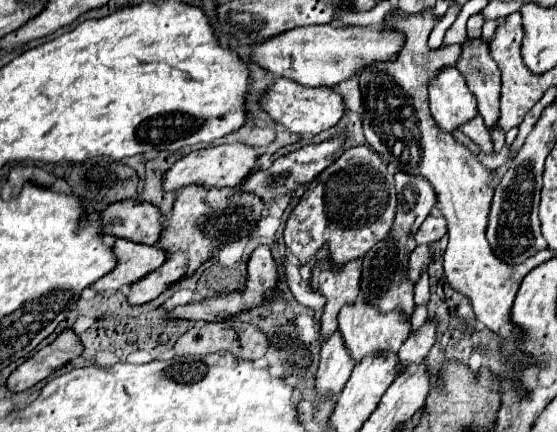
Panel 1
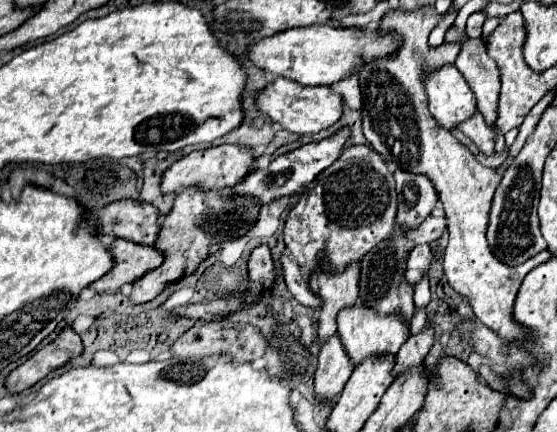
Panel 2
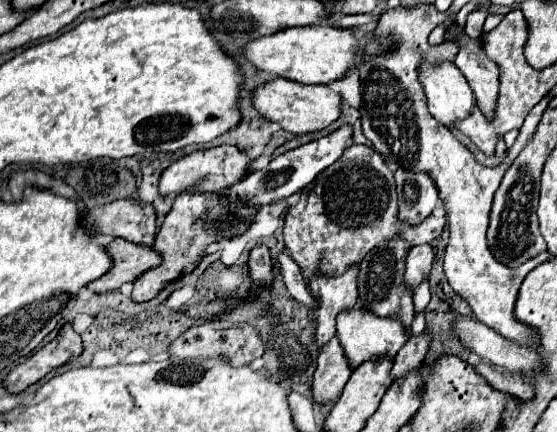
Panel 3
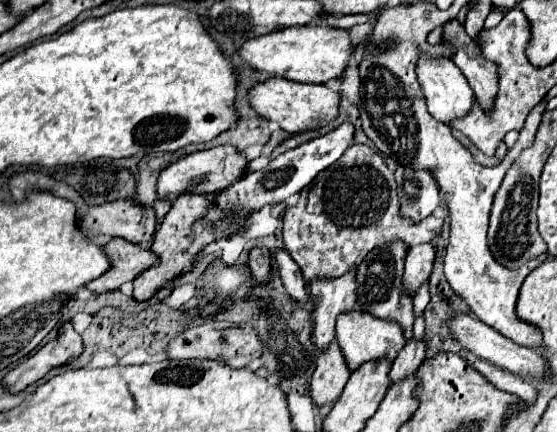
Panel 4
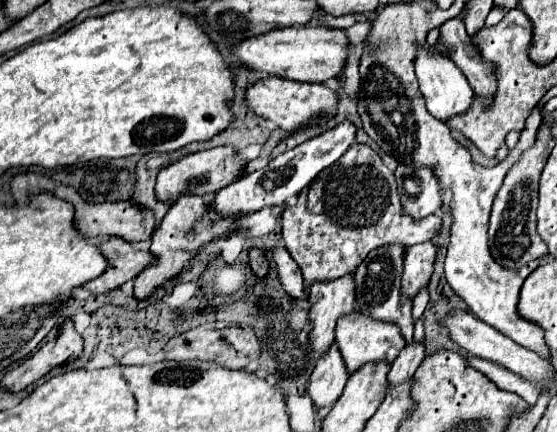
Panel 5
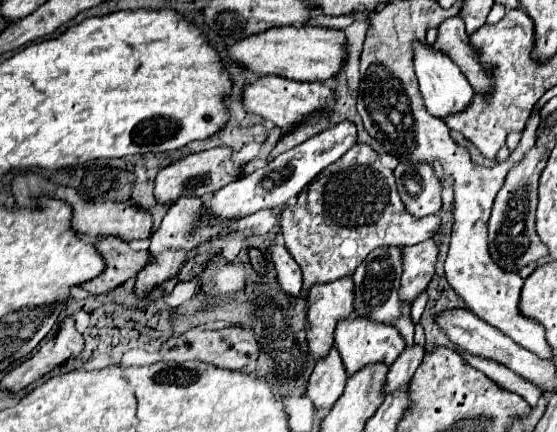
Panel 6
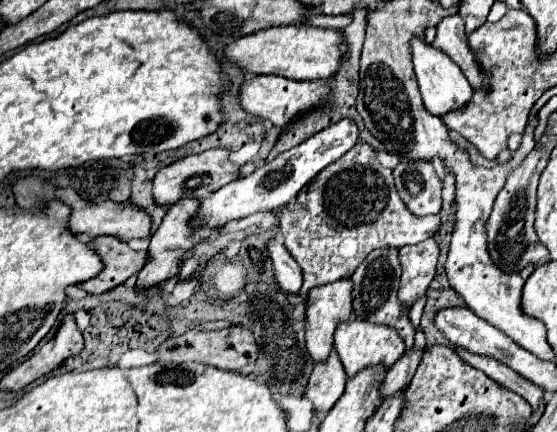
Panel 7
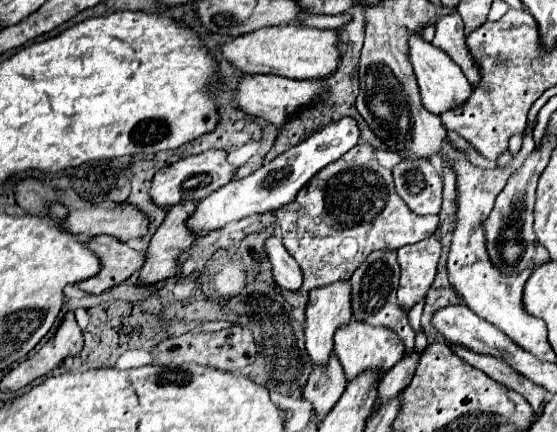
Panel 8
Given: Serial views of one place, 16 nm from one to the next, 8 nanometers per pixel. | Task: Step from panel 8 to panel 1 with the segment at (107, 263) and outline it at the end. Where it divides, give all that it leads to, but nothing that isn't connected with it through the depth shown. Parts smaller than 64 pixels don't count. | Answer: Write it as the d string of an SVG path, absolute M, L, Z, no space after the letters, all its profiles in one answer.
M116 240L114 252L118 258L116 268L92 284L96 292L120 290L126 284L142 280L146 274L154 272L166 262L166 252L158 246L136 244L130 240Z

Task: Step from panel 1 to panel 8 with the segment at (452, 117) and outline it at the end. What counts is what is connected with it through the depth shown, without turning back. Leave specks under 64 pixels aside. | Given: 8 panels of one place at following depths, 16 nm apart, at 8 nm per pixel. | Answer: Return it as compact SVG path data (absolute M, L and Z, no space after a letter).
M418 34L410 36L410 60L412 60L412 66L414 66L414 74L418 78L422 104L428 112L440 116L448 110L454 110L454 108L462 106L468 100L468 96L472 94L472 86L468 84L464 72L460 72L458 64L448 60L446 52L442 52L440 48L434 48L432 44L428 44Z

